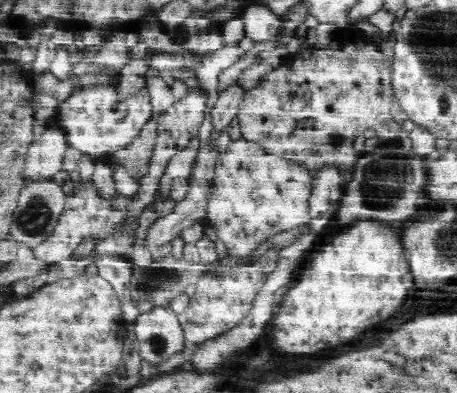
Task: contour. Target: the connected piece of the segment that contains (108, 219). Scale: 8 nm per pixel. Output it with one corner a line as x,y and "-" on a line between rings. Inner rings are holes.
92,178
90,181
76,179
72,191
66,196
64,209
58,215
56,225
52,228
50,235
35,245
35,257
42,261
55,263
54,261
70,257
70,253
79,243
86,243
86,241
104,243
110,237
122,237
126,227
128,227
128,235
132,237
132,241
136,241
141,212
132,210
131,203
124,203
124,205
120,205
120,201
116,203
118,194
117,191
106,197
106,195
102,195
100,187
94,183
-
130,225
133,225
132,229
130,229

